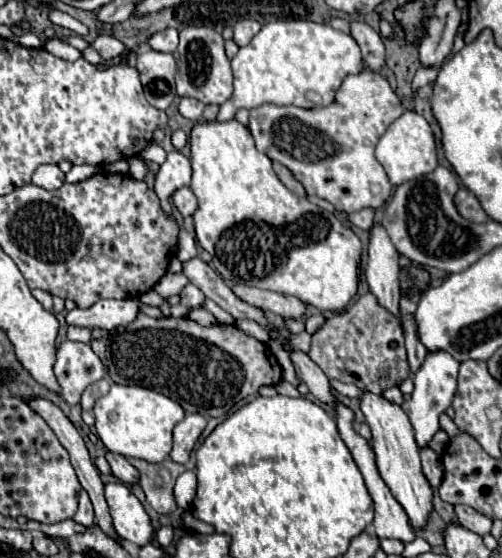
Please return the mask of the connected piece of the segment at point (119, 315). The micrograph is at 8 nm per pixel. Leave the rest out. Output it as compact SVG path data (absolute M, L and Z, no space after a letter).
M137 297L131 299L103 299L97 301L91 309L79 309L75 307L73 311L67 313L67 323L69 325L79 325L79 327L101 327L101 329L115 329L119 325L127 325L135 321L139 315L141 301Z

